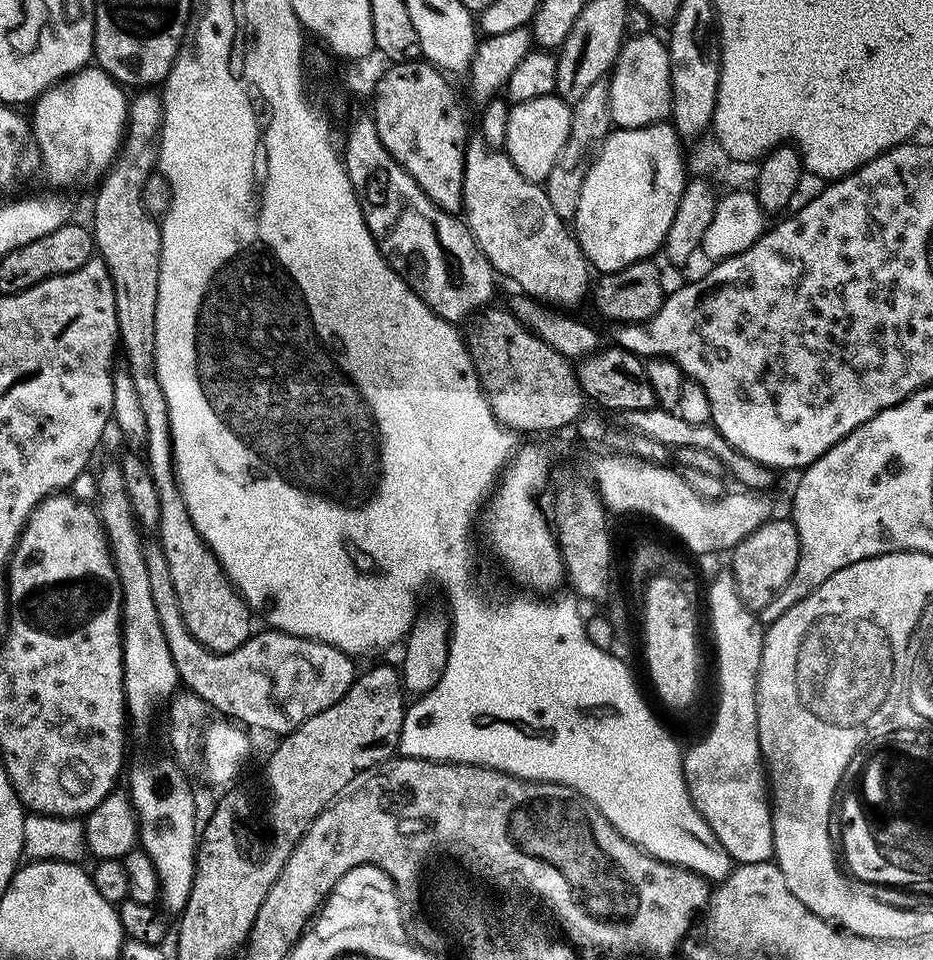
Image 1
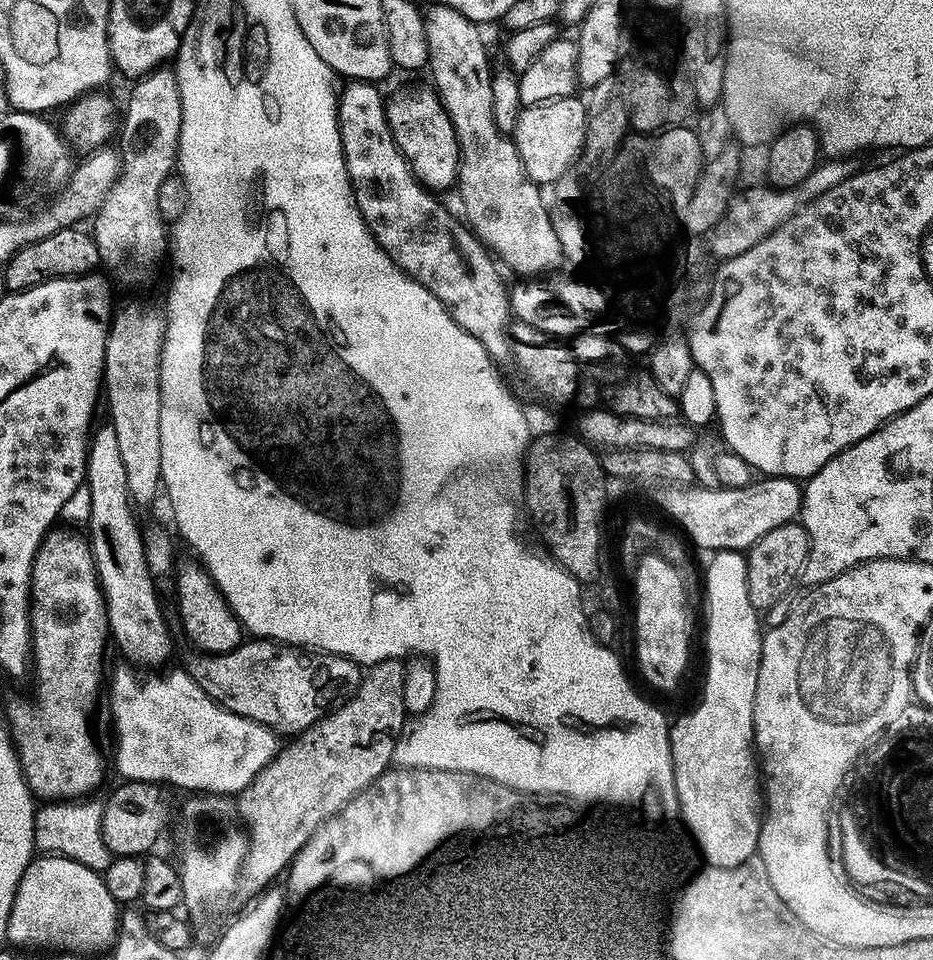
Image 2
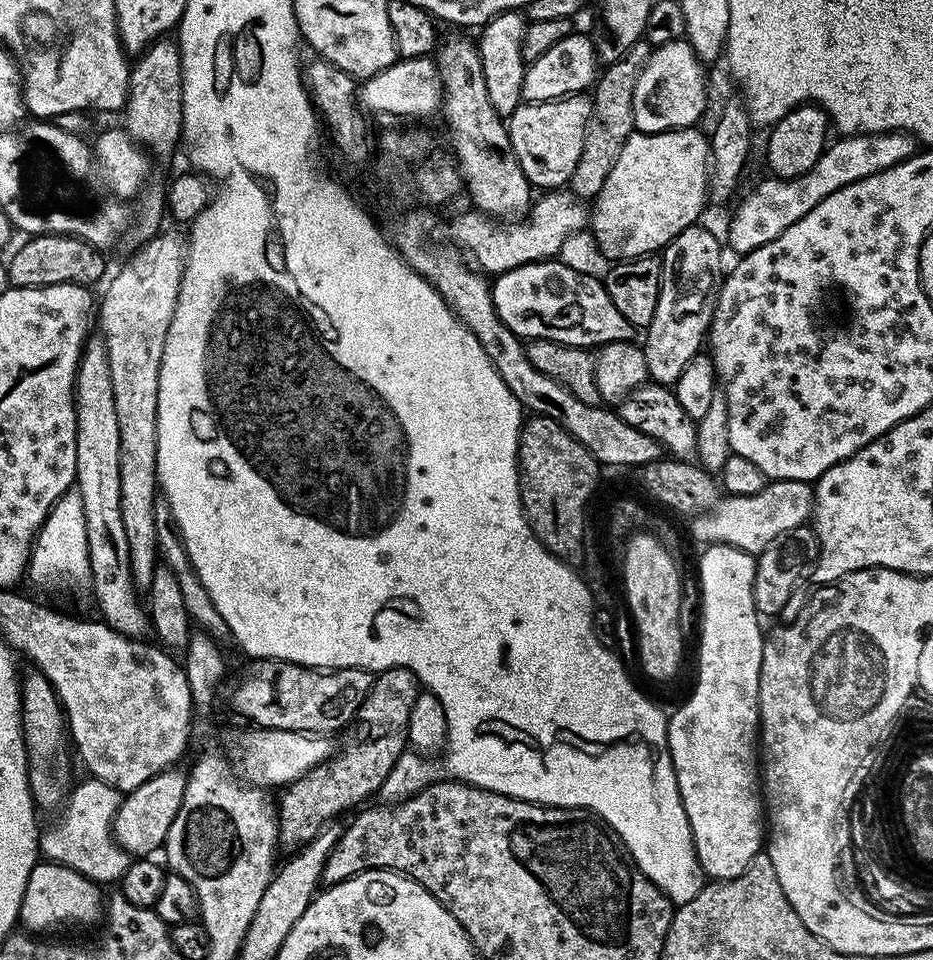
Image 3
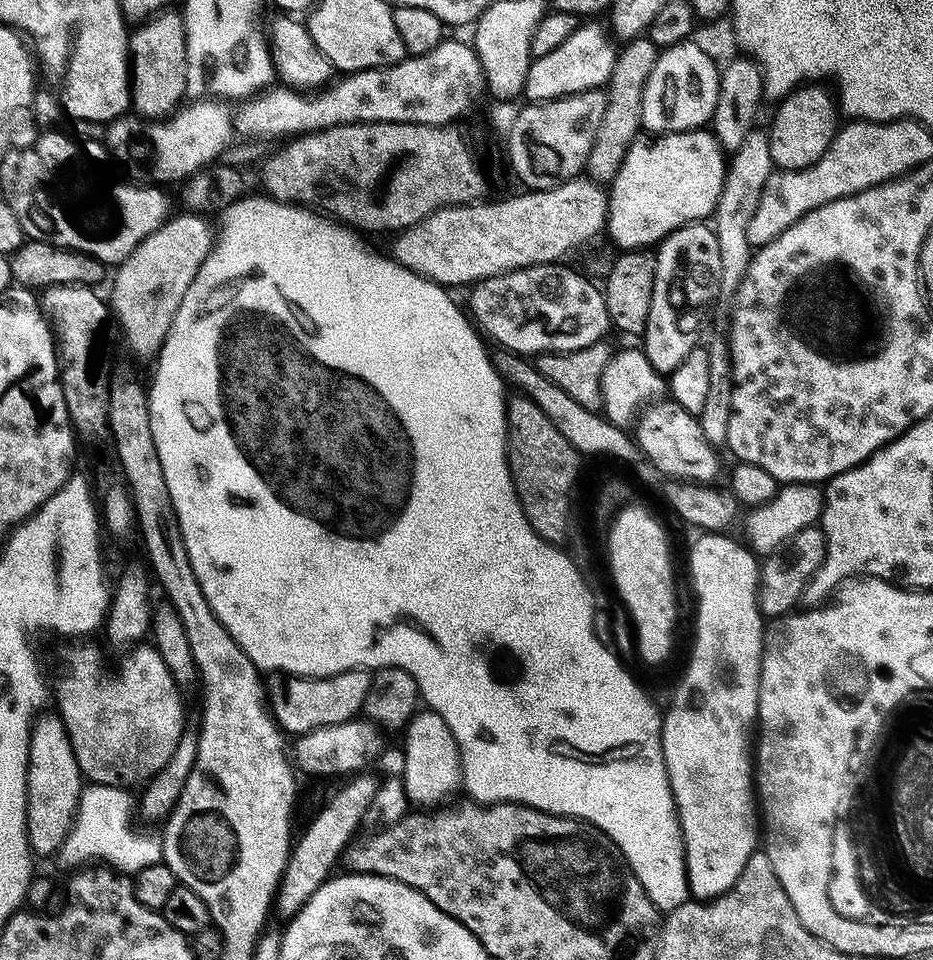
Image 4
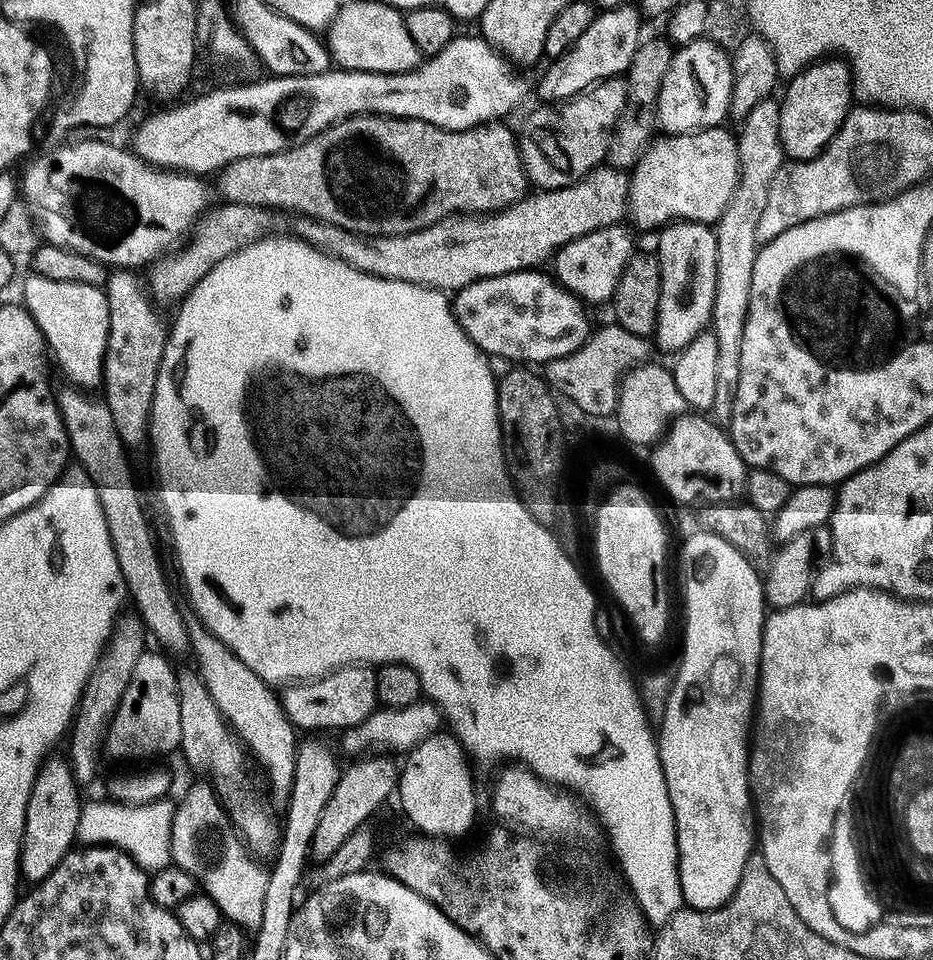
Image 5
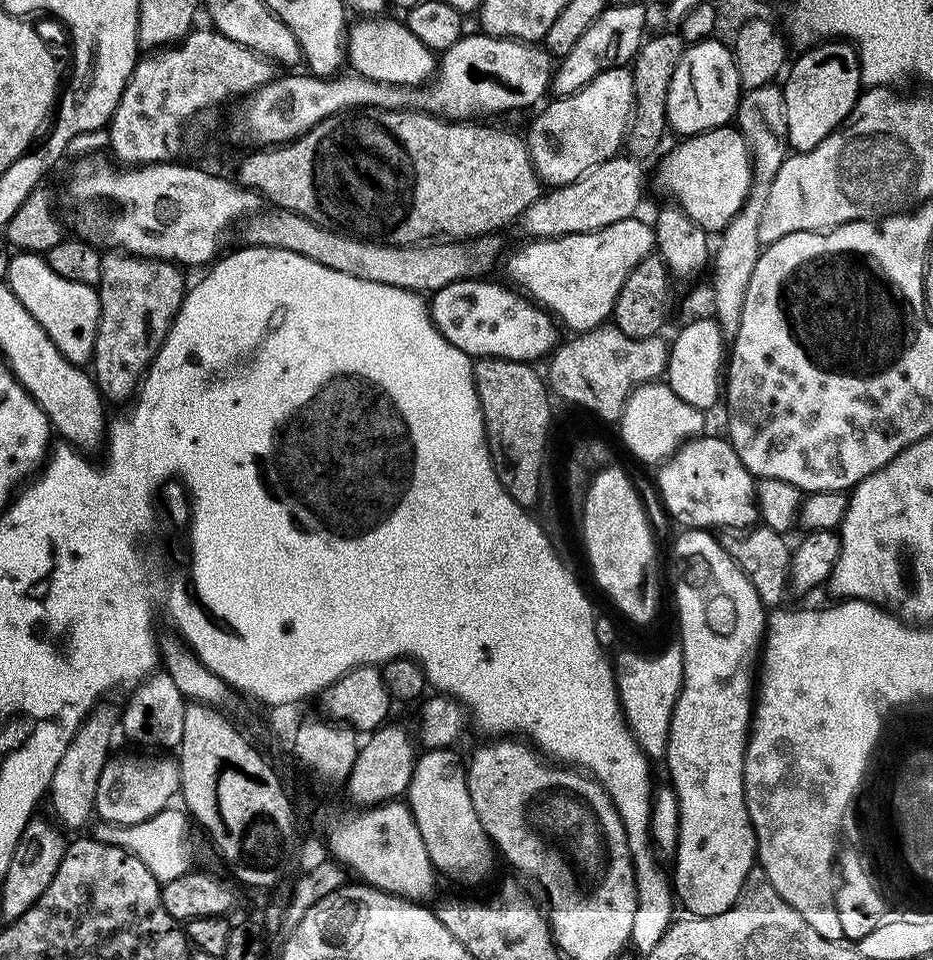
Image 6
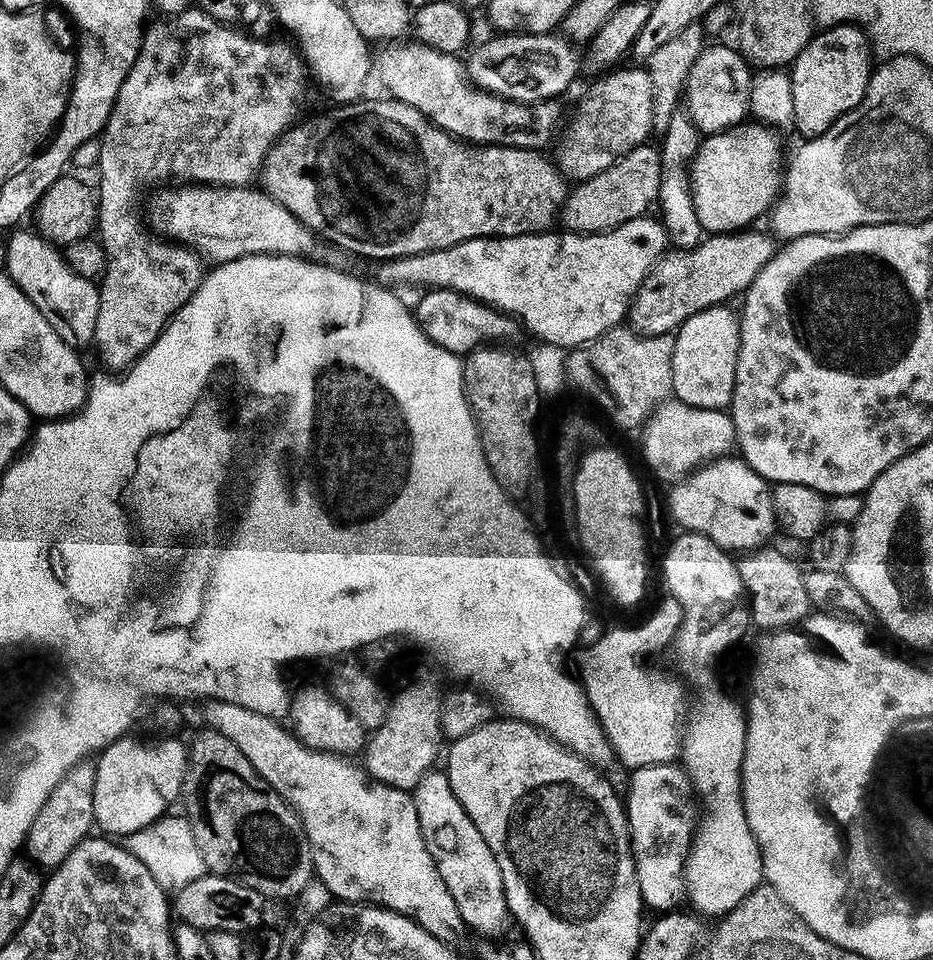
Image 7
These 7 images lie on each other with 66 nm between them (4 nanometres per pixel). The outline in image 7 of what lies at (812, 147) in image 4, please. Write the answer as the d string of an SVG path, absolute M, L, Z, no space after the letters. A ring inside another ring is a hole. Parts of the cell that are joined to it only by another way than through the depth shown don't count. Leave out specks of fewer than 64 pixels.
M837 24L813 35L788 70L794 111L791 123L801 137L811 139L824 133L838 117L861 103L872 73L870 58L868 36L855 24Z

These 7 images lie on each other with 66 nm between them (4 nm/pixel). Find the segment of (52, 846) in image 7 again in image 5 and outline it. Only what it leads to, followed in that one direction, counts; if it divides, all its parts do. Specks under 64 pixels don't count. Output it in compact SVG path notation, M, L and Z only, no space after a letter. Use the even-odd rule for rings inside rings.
M136 614L126 616L112 629L112 637L104 645L104 653L100 656L92 677L88 679L84 695L80 697L80 707L76 709L72 721L70 729L72 745L69 746L66 756L70 761L73 775L81 785L90 783L96 776L96 763L100 760L100 752L102 756L104 738L112 722L112 715L119 710L120 699L122 694L126 694L126 686L134 674L134 666L146 650L144 644L146 629L143 621Z

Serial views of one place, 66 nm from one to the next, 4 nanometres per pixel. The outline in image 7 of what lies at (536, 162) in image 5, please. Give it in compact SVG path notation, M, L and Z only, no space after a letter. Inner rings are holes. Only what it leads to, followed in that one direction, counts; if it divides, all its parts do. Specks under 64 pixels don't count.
M617 67L615 70L605 71L601 80L596 80L589 86L576 113L569 120L567 117L554 144L554 164L565 177L573 176L573 181L576 182L589 180L649 139L652 129L650 80L643 67L632 67L636 68Z

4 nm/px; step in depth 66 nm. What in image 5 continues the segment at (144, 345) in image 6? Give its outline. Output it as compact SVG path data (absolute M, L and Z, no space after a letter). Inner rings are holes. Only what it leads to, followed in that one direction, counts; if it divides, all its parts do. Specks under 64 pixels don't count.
M116 270L103 285L108 299L108 337L104 354L102 400L113 415L114 426L123 445L136 448L150 436L152 398L168 341L169 325L156 313L157 307L150 299L145 285L135 271Z

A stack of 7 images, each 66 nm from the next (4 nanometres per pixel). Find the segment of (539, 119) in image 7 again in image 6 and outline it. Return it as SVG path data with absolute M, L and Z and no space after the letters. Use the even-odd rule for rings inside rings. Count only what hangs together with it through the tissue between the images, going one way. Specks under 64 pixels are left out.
M360 18L356 25L349 27L346 32L346 60L350 65L352 63L351 71L358 76L364 76L367 80L377 80L378 82L386 82L387 84L407 84L409 86L420 86L432 79L437 67L437 57L426 46L422 46L422 42L418 42L418 38L414 38L414 34L410 34L407 23L396 20L380 20L384 18Z

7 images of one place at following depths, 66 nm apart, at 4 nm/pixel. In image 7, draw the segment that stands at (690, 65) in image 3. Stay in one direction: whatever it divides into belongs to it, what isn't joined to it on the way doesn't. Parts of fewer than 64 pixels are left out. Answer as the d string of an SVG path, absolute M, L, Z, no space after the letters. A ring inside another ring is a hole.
M716 44L705 47L694 58L694 64L690 66L689 73L686 74L684 89L682 91L682 108L687 112L689 120L695 128L702 134L714 132L724 132L728 128L741 123L748 116L748 91L752 85L753 73L750 65L735 47L727 48L724 44Z

